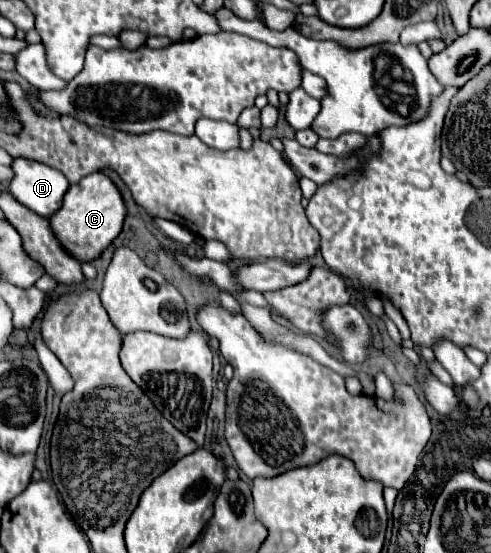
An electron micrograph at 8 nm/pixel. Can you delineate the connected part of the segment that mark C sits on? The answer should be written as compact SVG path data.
M91 173L67 189L61 209L51 217L51 227L59 241L63 241L63 245L67 245L79 261L89 261L97 259L103 249L113 243L113 239L121 233L125 217L127 207L113 181L105 173Z

